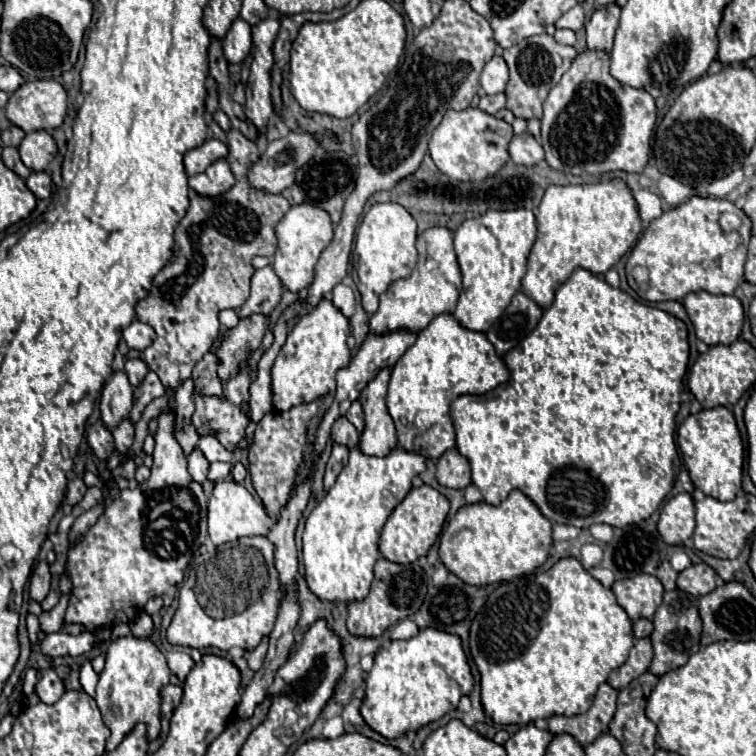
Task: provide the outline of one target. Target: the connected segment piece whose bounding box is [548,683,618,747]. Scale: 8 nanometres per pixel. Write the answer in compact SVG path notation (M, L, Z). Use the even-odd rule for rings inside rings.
M602 683L592 707L582 713L582 715L574 715L574 717L562 717L562 715L554 715L550 717L550 733L570 733L576 737L576 741L586 747L590 745L598 735L602 735L608 729L608 723L612 721L614 713L616 713L616 699L618 699L618 691L614 687L610 687L608 683Z

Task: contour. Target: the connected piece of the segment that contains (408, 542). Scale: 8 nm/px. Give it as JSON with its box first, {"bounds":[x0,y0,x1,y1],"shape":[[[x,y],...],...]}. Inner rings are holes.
{"bounds":[380,485,450,563],"shape":[[[420,485],[410,489],[410,493],[402,499],[402,503],[388,517],[382,537],[380,537],[380,553],[394,563],[414,563],[418,557],[426,555],[428,549],[436,543],[442,533],[450,503],[448,499],[430,485]]]}

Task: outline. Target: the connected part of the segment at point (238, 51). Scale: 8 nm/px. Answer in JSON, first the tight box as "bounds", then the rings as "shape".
{"bounds":[222,19,252,63],"shape":[[[236,19],[222,41],[222,49],[228,63],[240,63],[252,49],[250,25],[242,19]]]}

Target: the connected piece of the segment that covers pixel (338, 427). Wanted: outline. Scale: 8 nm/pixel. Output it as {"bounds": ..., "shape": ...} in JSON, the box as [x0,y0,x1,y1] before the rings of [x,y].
{"bounds":[332,417,360,449],"shape":[[[338,417],[338,421],[334,421],[334,425],[332,425],[332,439],[336,443],[342,443],[352,449],[358,445],[360,435],[358,435],[356,427],[346,417]]]}

